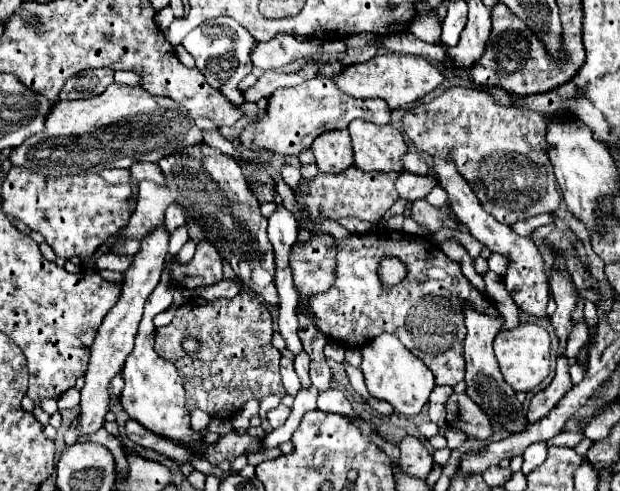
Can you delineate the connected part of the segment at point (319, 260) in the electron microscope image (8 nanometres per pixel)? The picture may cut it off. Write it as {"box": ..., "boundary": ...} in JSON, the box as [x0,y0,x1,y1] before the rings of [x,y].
{"box":[289,232,337,300],"boundary":[[[311,232],[307,242],[295,242],[289,264],[297,286],[299,300],[311,300],[327,292],[337,278],[337,246],[335,238],[325,232]]]}

